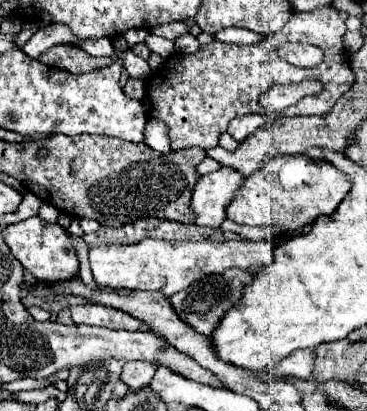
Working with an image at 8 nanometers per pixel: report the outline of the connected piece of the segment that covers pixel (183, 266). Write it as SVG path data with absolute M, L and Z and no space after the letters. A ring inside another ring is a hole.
M143 238L137 244L99 244L89 250L93 278L99 286L157 290L165 296L191 286L205 274L221 274L227 268L259 270L273 262L273 246L267 240L199 240L199 242L171 242L161 238Z

